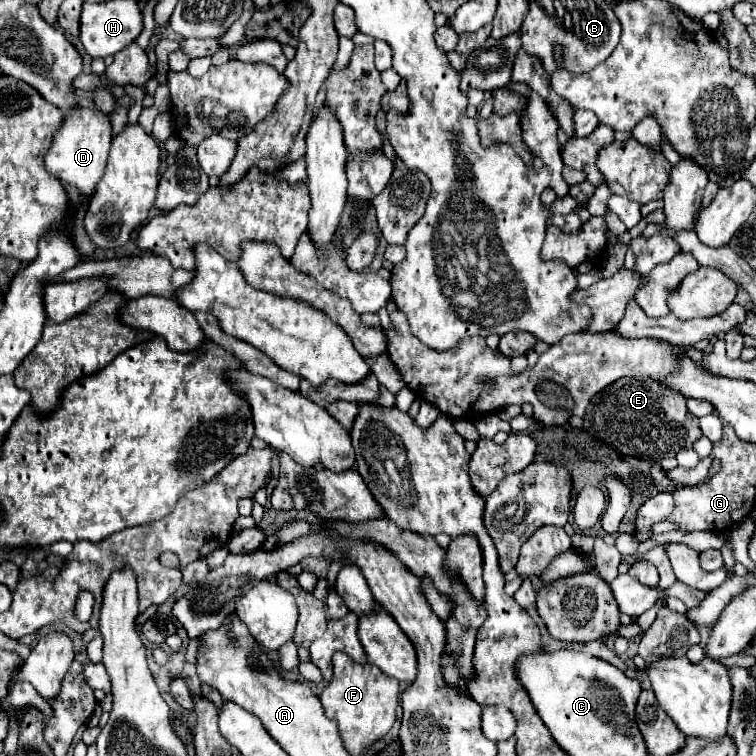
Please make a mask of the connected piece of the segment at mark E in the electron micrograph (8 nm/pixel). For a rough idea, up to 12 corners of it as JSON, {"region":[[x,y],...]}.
{"region":[[621,379],[583,427],[619,453],[675,457],[703,437],[687,399]]}

